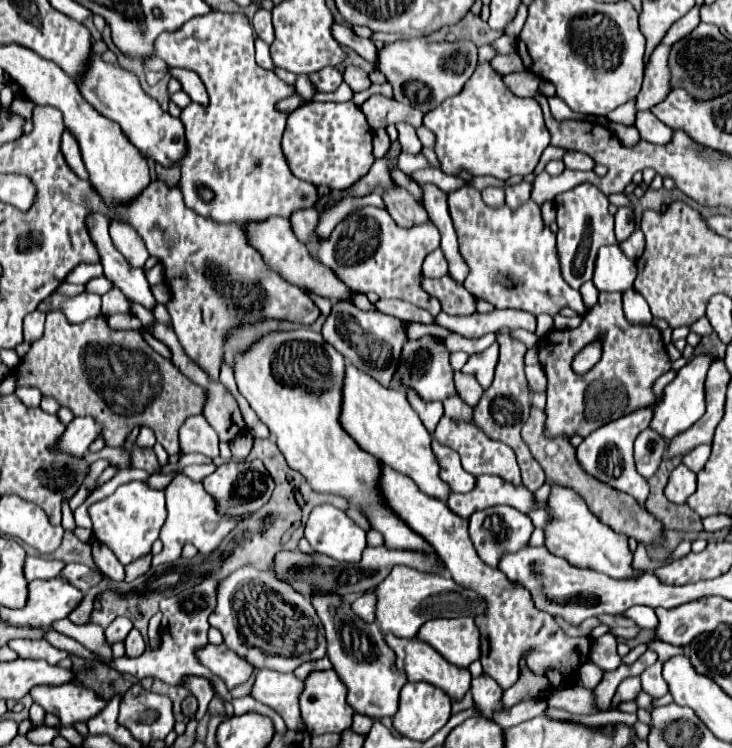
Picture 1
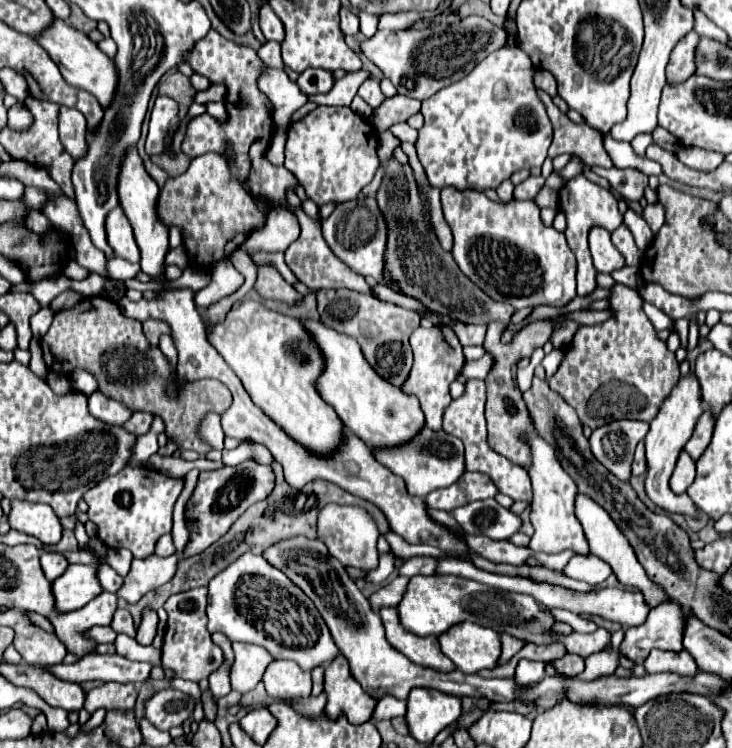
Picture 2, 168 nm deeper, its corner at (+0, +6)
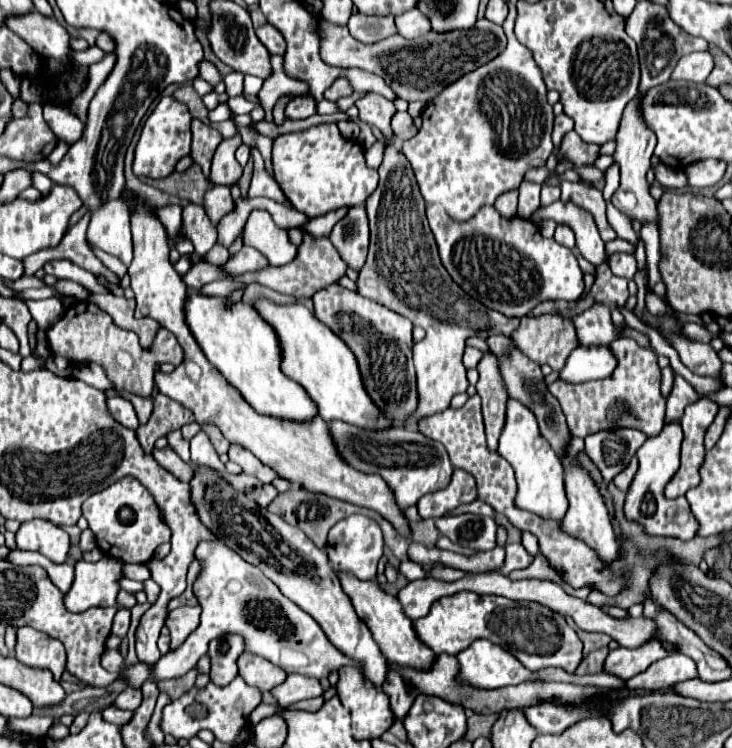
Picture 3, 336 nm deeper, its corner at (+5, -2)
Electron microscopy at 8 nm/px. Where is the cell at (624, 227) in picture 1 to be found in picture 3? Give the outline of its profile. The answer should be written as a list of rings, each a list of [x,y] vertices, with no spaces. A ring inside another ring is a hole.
[[[615,253],[609,259],[609,265],[611,265],[611,271],[619,277],[625,277],[625,279],[635,277],[637,263],[635,263],[635,255],[631,255],[631,253]]]

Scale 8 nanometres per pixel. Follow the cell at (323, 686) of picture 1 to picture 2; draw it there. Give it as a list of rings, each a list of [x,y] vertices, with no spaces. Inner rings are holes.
[[[338,655],[324,671],[324,693],[324,715],[328,715],[328,719],[346,715],[350,723],[360,725],[370,719],[376,705],[376,701],[368,693],[364,693],[360,683],[352,677],[348,661],[342,655]]]

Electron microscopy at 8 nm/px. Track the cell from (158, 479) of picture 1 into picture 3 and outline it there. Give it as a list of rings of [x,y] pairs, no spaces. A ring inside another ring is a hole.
[[[171,431],[169,435],[167,435],[167,439],[169,439],[169,447],[181,457],[181,459],[185,462],[190,461],[190,448],[189,441],[185,441],[183,439],[183,435],[181,435],[181,431]]]

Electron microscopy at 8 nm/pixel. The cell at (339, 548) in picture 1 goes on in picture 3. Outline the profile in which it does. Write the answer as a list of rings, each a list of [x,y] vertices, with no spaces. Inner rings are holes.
[[[351,515],[343,521],[339,521],[329,531],[329,541],[325,545],[325,551],[329,555],[329,561],[335,571],[349,571],[355,573],[361,581],[375,579],[377,575],[377,561],[383,555],[383,535],[377,521],[365,515]]]

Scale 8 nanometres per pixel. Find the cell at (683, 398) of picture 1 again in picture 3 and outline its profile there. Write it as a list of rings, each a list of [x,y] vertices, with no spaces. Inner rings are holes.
[[[671,423],[671,425],[665,425],[657,437],[649,437],[643,443],[643,447],[637,451],[639,471],[629,485],[623,513],[629,521],[639,523],[647,535],[677,537],[677,539],[687,541],[687,539],[695,537],[699,523],[693,517],[686,497],[684,496],[684,500],[669,500],[663,495],[665,485],[669,483],[669,479],[679,469],[681,441],[683,441],[683,431],[681,431],[679,423]]]

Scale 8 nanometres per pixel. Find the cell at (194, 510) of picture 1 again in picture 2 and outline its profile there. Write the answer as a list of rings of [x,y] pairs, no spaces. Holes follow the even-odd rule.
[[[150,555],[146,559],[134,559],[130,573],[124,577],[122,587],[116,591],[116,597],[126,599],[132,605],[138,603],[144,593],[154,591],[156,587],[172,579],[176,561],[178,561],[176,555],[170,557]]]

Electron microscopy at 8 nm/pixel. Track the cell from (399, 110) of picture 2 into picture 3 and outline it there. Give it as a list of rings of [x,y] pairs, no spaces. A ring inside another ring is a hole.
[[[397,113],[395,119],[391,121],[391,127],[393,127],[393,133],[403,141],[411,139],[417,133],[417,127],[413,125],[413,119],[409,113]]]

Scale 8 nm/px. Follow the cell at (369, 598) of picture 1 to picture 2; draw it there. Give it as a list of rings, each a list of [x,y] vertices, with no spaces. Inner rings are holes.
[[[396,577],[392,583],[380,587],[376,593],[372,593],[368,597],[372,611],[378,613],[382,607],[396,607],[400,603],[404,589],[406,589],[406,583],[408,583],[408,577]]]

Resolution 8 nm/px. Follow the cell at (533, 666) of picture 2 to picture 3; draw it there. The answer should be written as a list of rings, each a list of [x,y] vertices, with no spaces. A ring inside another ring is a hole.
[[[477,639],[471,643],[469,649],[465,649],[463,653],[457,655],[459,663],[461,663],[461,673],[459,673],[459,679],[461,681],[467,681],[469,685],[473,687],[479,687],[479,689],[499,689],[499,687],[507,687],[507,685],[519,685],[527,679],[549,679],[549,681],[563,681],[563,683],[611,683],[611,687],[621,687],[625,685],[625,681],[619,681],[615,677],[609,677],[605,673],[597,673],[597,675],[585,675],[585,677],[579,677],[575,673],[567,673],[563,669],[543,669],[539,673],[531,673],[527,671],[511,653],[503,651],[503,647],[495,647],[495,643],[487,641],[487,639]]]

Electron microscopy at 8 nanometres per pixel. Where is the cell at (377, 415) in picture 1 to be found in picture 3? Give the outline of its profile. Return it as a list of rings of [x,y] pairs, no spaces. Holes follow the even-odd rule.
[[[259,297],[253,307],[277,333],[281,345],[283,375],[303,385],[303,389],[317,405],[317,413],[325,421],[339,419],[357,427],[377,427],[377,429],[385,429],[391,425],[391,421],[369,399],[361,383],[355,355],[327,325],[319,323],[319,319],[315,319],[315,315],[303,303],[277,305],[265,297]]]

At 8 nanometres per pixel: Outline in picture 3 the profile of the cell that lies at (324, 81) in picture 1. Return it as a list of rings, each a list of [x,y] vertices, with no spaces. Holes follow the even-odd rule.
[[[295,97],[285,107],[287,119],[307,119],[315,115],[315,101],[311,97]]]

